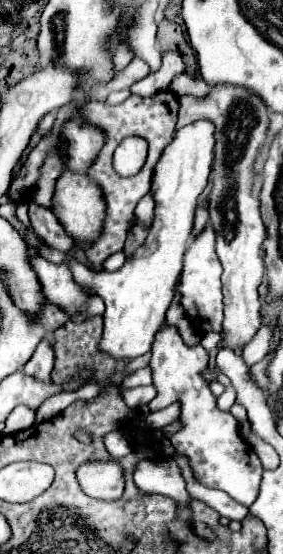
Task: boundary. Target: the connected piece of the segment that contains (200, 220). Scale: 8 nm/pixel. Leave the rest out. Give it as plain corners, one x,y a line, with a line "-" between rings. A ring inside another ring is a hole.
205,198
205,206
203,208
199,208
197,210
197,214
195,214
195,230
193,230
193,234
197,234
199,230
203,230
205,228
205,224
209,222
209,212
207,212
207,204
209,204
209,198

